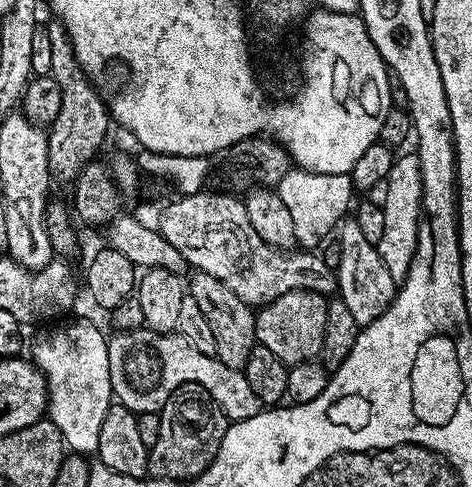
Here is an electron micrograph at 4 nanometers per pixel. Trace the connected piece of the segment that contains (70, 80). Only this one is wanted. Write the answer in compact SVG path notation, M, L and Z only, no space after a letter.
M60 23L47 24L45 29L52 45L52 67L49 76L60 85L61 104L59 114L48 126L48 163L51 174L66 183L73 182L85 165L91 164L98 148L106 141L106 132L112 126L112 118L103 94L94 88L88 75L80 67L65 27Z

